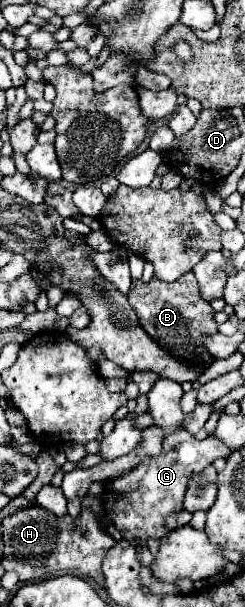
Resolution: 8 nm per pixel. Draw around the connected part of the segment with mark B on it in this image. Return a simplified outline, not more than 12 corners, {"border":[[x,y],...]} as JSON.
{"border":[[193,272],[135,280],[141,328],[171,356],[205,370],[217,332]]}

